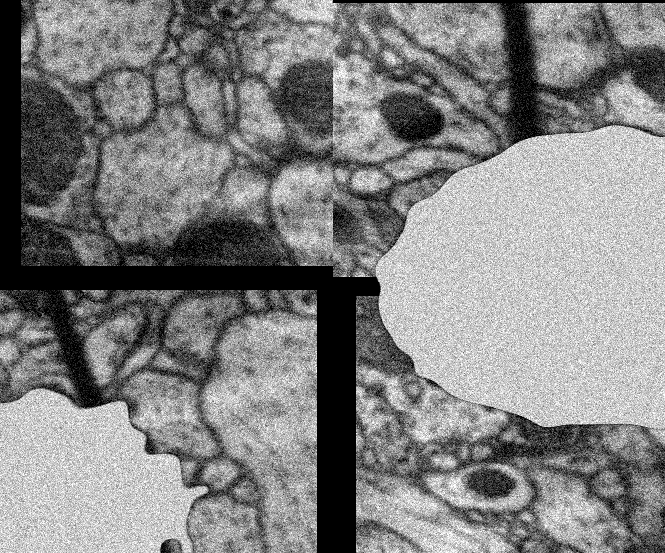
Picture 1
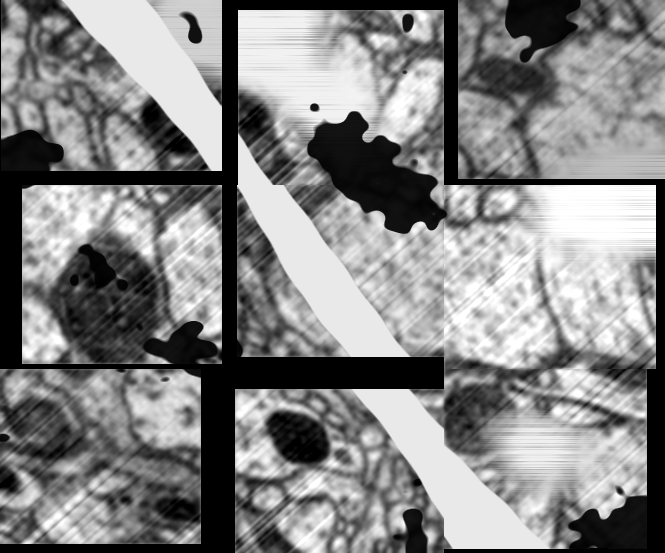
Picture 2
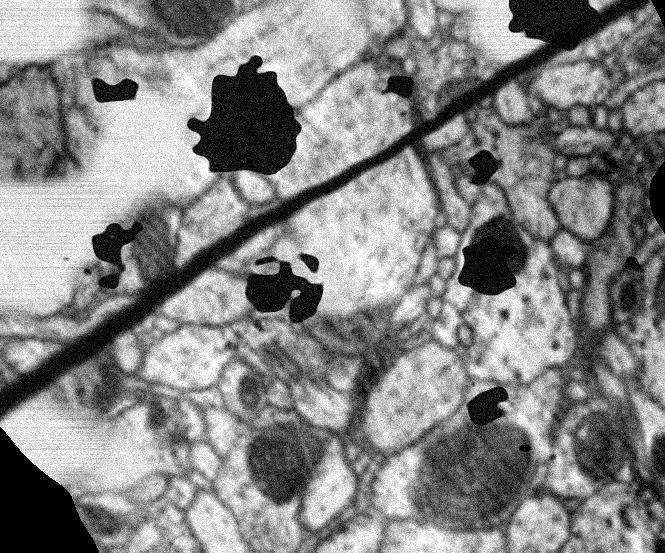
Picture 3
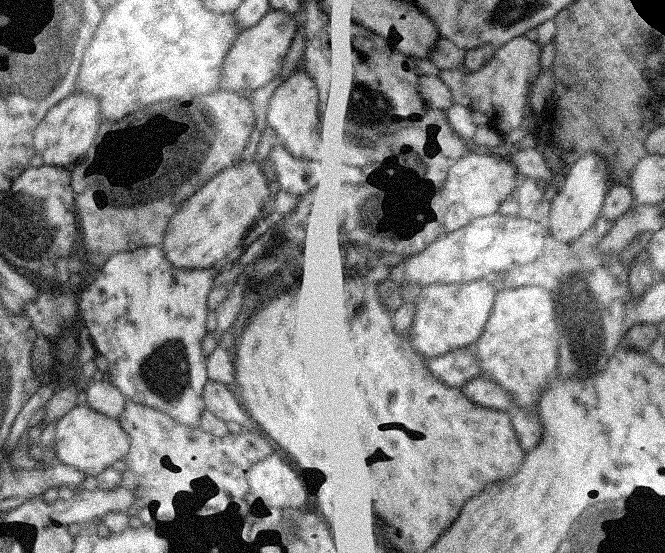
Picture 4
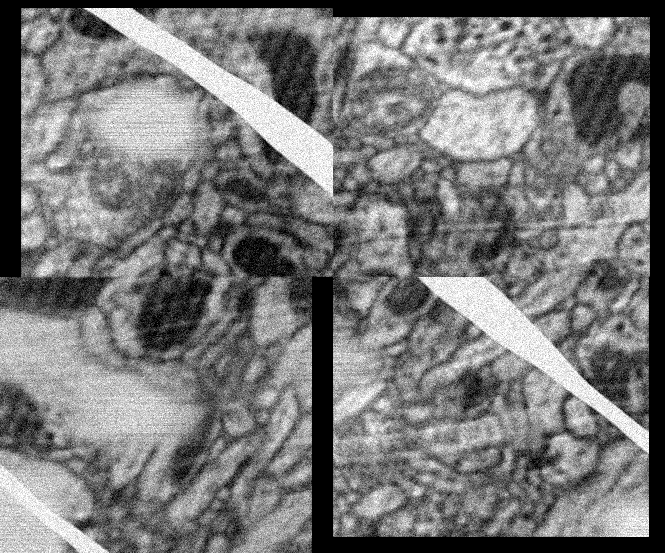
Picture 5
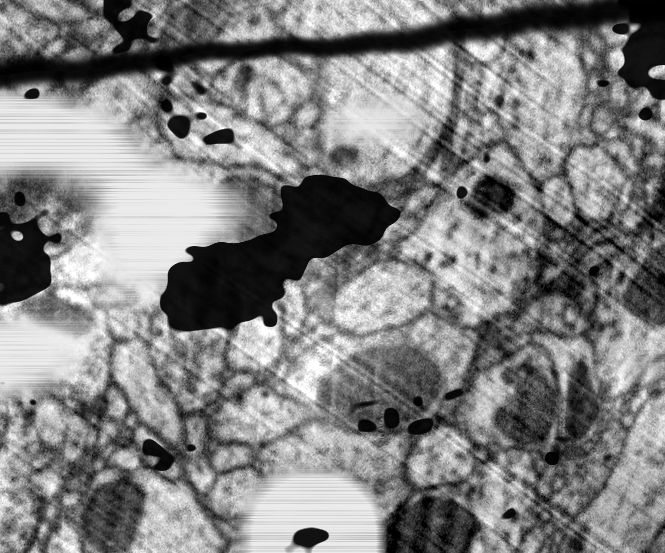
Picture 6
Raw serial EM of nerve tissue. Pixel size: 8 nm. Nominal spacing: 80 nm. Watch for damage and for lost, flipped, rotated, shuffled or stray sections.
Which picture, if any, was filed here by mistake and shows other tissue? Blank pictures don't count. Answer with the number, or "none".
5

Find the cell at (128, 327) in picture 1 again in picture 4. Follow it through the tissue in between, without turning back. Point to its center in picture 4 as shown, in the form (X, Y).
(490, 246)

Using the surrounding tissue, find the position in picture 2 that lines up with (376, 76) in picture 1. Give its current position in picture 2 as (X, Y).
(268, 399)

